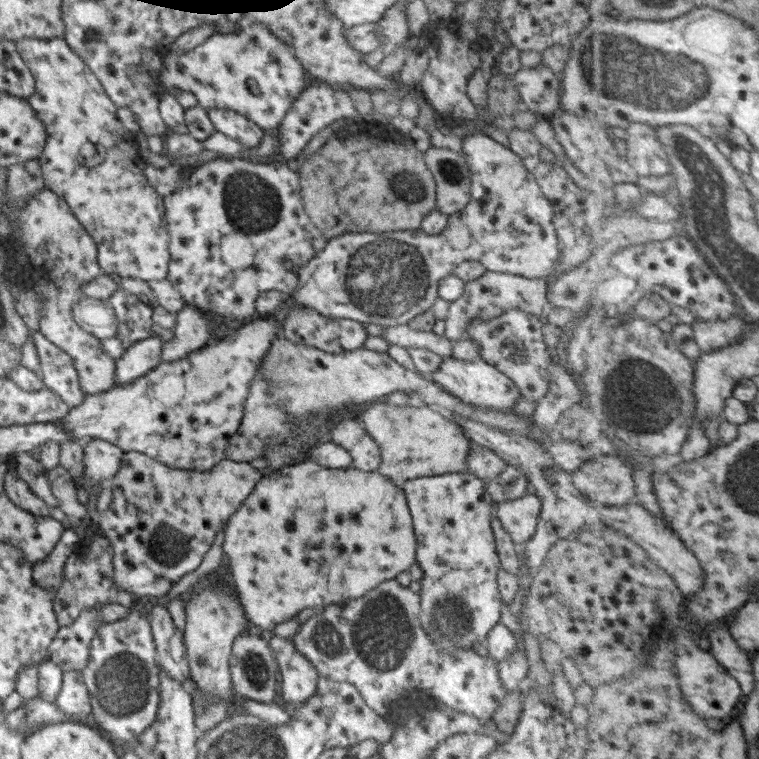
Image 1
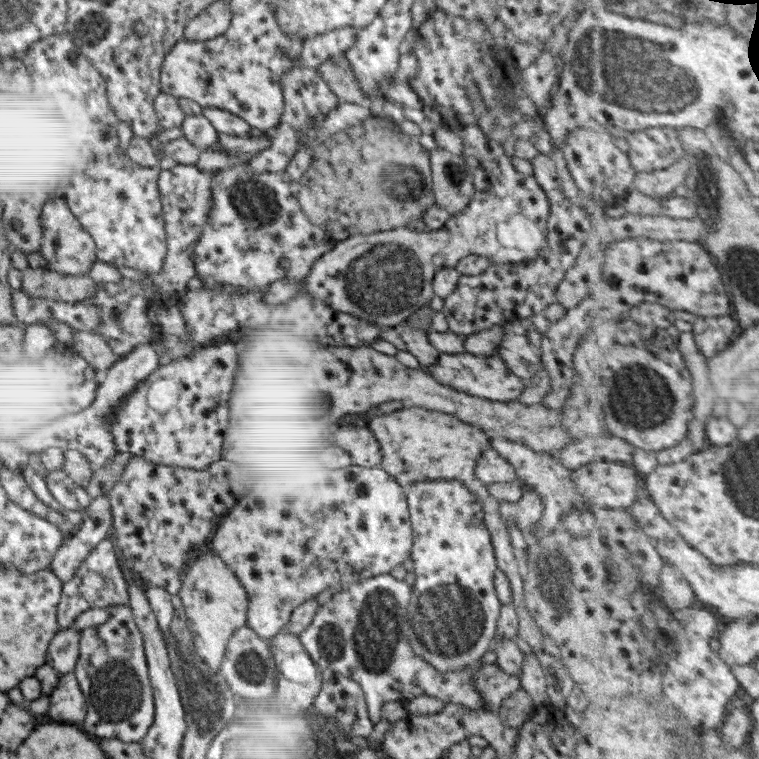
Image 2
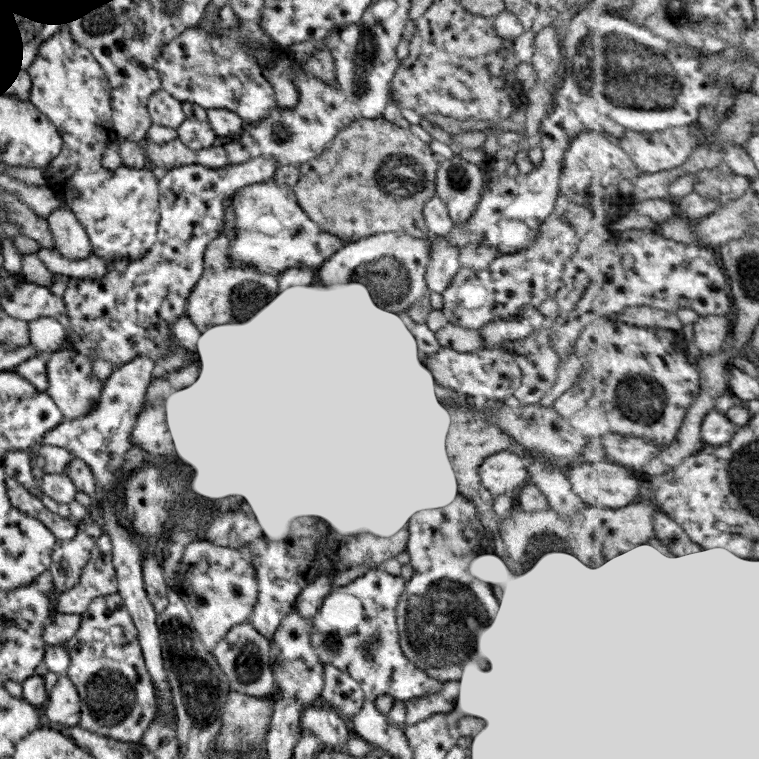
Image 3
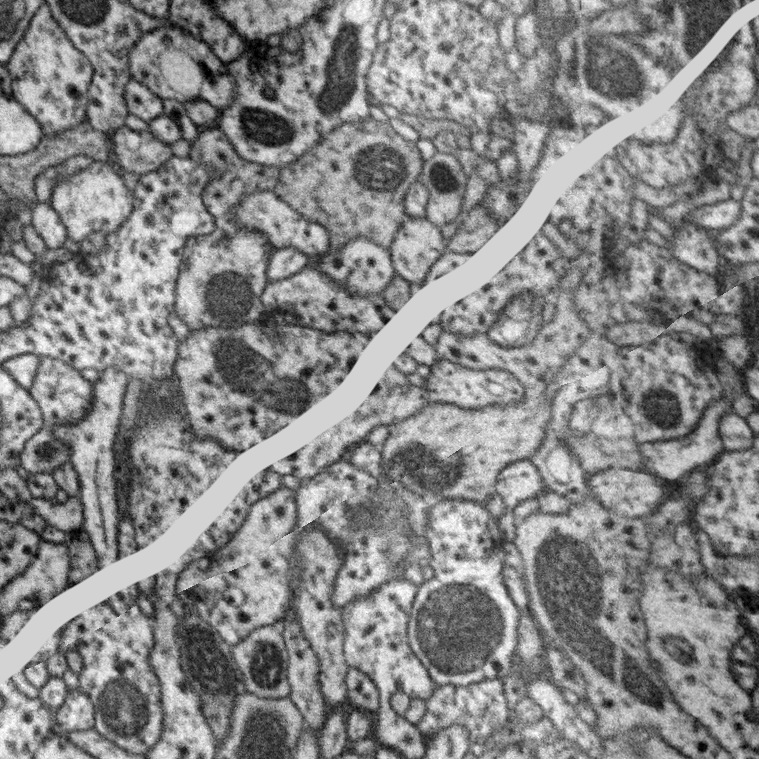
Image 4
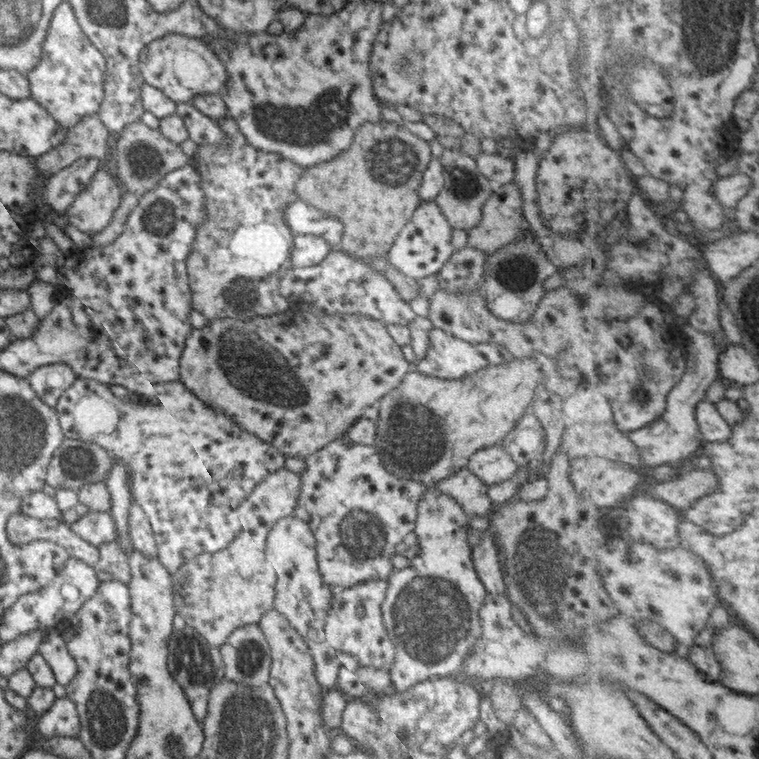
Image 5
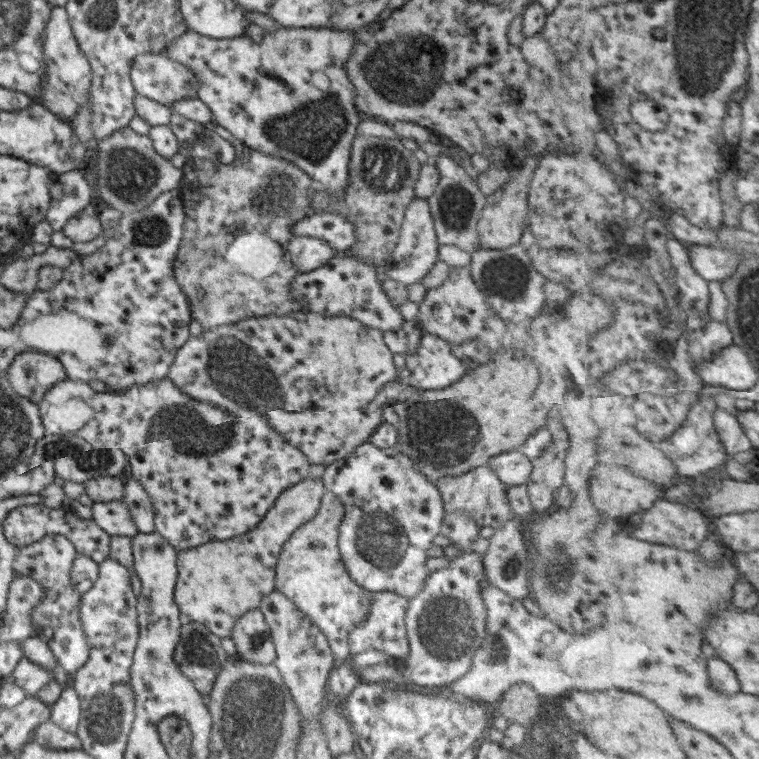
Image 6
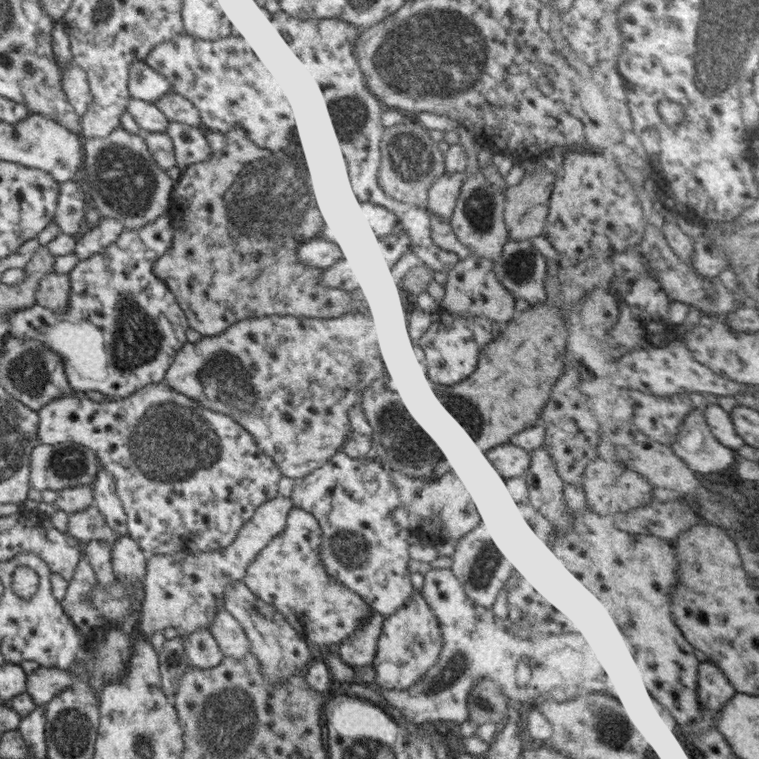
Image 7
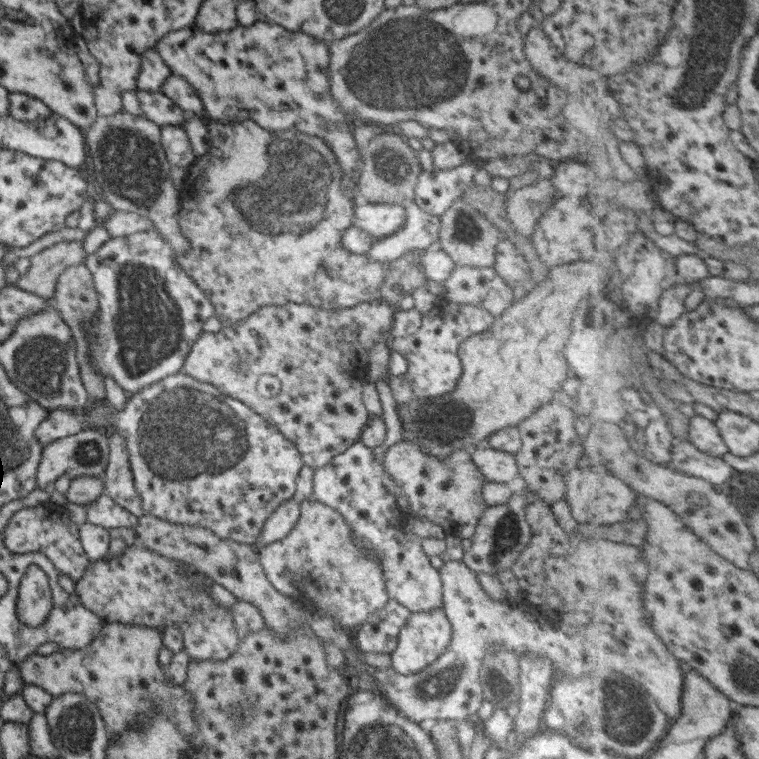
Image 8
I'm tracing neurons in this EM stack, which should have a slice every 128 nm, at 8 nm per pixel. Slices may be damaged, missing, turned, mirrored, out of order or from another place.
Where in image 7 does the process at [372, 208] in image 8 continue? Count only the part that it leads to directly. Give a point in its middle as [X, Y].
[377, 218]

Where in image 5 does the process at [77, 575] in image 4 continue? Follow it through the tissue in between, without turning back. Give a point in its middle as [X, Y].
[112, 565]

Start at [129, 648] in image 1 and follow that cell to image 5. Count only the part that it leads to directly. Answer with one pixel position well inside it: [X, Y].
[97, 636]

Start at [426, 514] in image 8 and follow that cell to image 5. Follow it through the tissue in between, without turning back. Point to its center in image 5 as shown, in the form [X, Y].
[463, 488]

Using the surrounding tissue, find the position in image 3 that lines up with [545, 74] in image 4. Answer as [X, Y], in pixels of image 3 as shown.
[563, 78]

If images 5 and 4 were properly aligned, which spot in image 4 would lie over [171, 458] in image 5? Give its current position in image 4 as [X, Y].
[146, 446]

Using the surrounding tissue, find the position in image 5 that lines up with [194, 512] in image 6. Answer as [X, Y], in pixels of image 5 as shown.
[188, 522]

